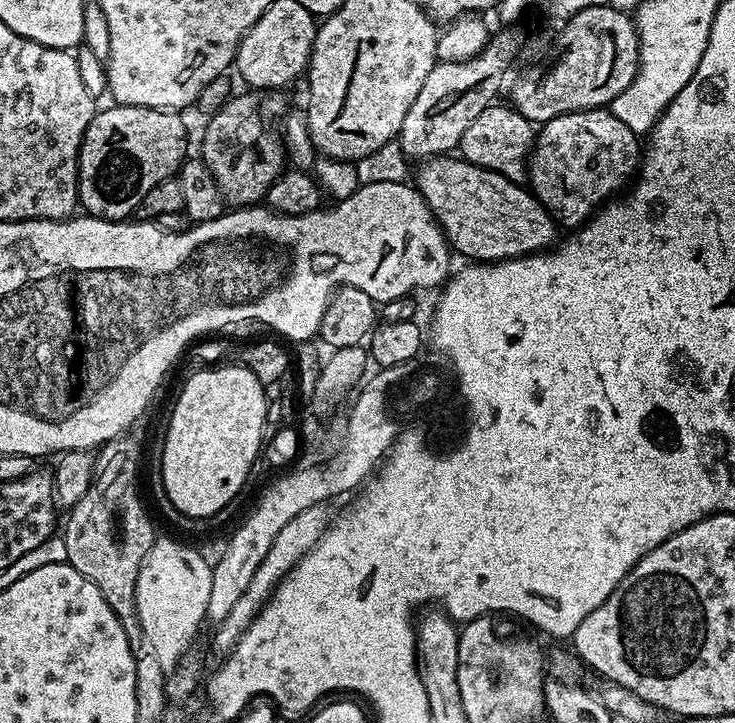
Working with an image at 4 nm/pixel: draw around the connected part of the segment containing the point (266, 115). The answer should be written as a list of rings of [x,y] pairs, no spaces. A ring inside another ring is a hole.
[[[248,90],[245,93],[245,96],[233,95],[212,114],[204,132],[202,159],[228,206],[259,205],[286,168],[284,142],[278,138],[277,125],[272,125],[272,119],[285,111],[285,93],[280,90]]]

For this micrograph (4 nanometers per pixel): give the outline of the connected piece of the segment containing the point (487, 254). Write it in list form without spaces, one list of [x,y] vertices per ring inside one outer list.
[[[455,155],[434,156],[419,165],[414,187],[428,204],[428,209],[444,230],[448,247],[453,253],[461,252],[472,262],[495,262],[513,260],[519,256],[539,254],[557,243],[558,225],[527,187],[508,180],[502,174],[474,166],[468,160]]]

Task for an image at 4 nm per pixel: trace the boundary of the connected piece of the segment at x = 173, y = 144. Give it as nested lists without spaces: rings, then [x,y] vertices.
[[[116,104],[112,108],[101,107],[93,116],[80,147],[80,186],[78,204],[87,215],[98,216],[102,220],[127,221],[144,203],[150,190],[164,180],[175,177],[180,165],[186,159],[184,151],[188,148],[188,132],[179,111],[154,110]]]

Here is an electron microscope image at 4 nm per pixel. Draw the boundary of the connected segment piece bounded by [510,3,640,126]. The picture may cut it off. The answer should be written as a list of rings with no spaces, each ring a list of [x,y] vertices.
[[[607,3],[602,6],[590,6],[574,14],[561,28],[564,29],[556,40],[556,57],[553,58],[552,65],[541,76],[518,77],[516,85],[512,88],[511,107],[533,126],[543,126],[546,121],[562,114],[611,105],[612,100],[618,98],[618,94],[622,94],[626,86],[630,86],[630,82],[634,82],[640,65],[640,36],[629,13],[627,16]]]

